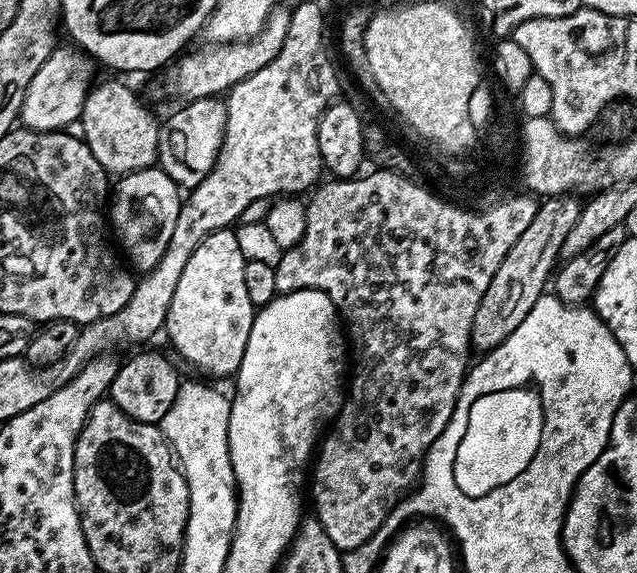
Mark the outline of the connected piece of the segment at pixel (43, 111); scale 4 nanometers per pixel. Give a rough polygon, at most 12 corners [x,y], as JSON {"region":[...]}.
{"region":[[57,46],[37,70],[20,123],[62,131],[91,89],[83,55]]}

